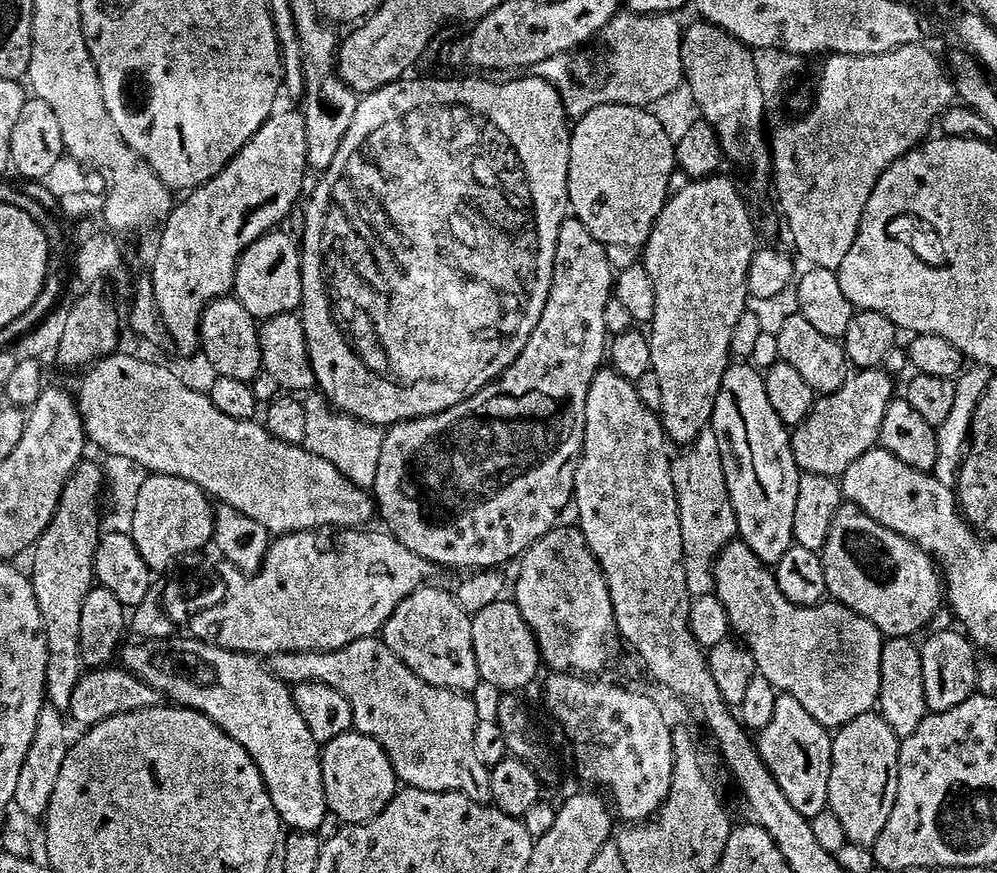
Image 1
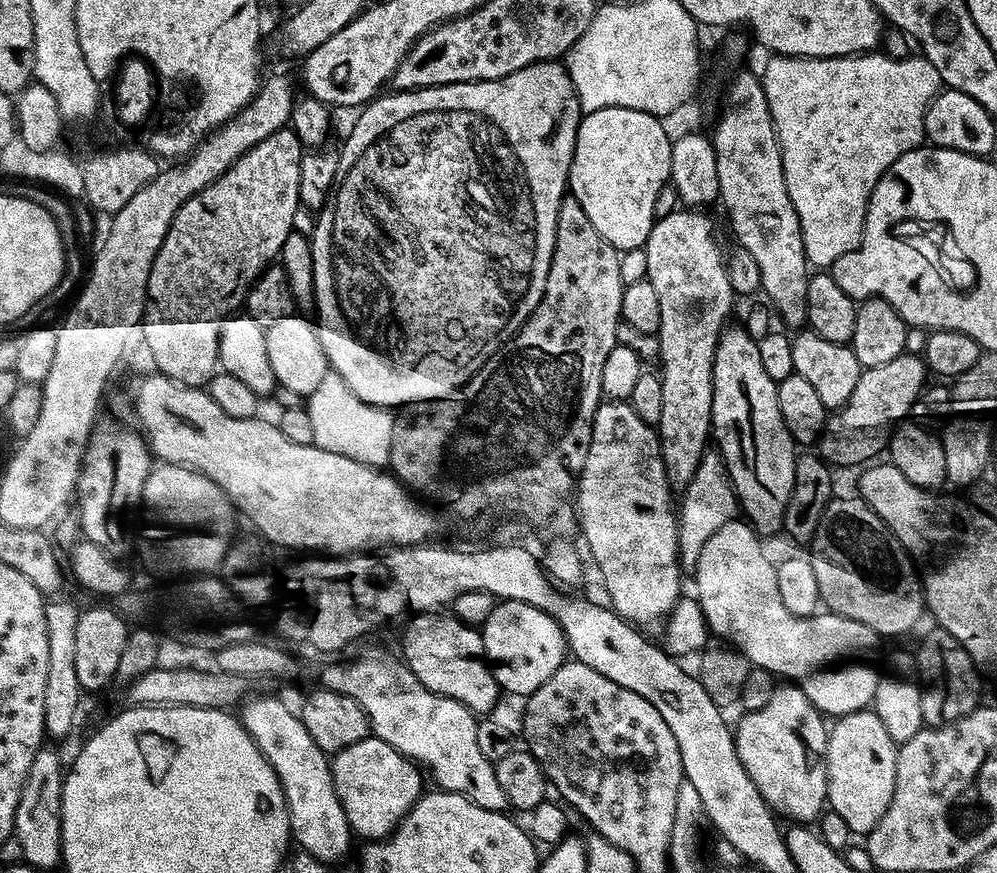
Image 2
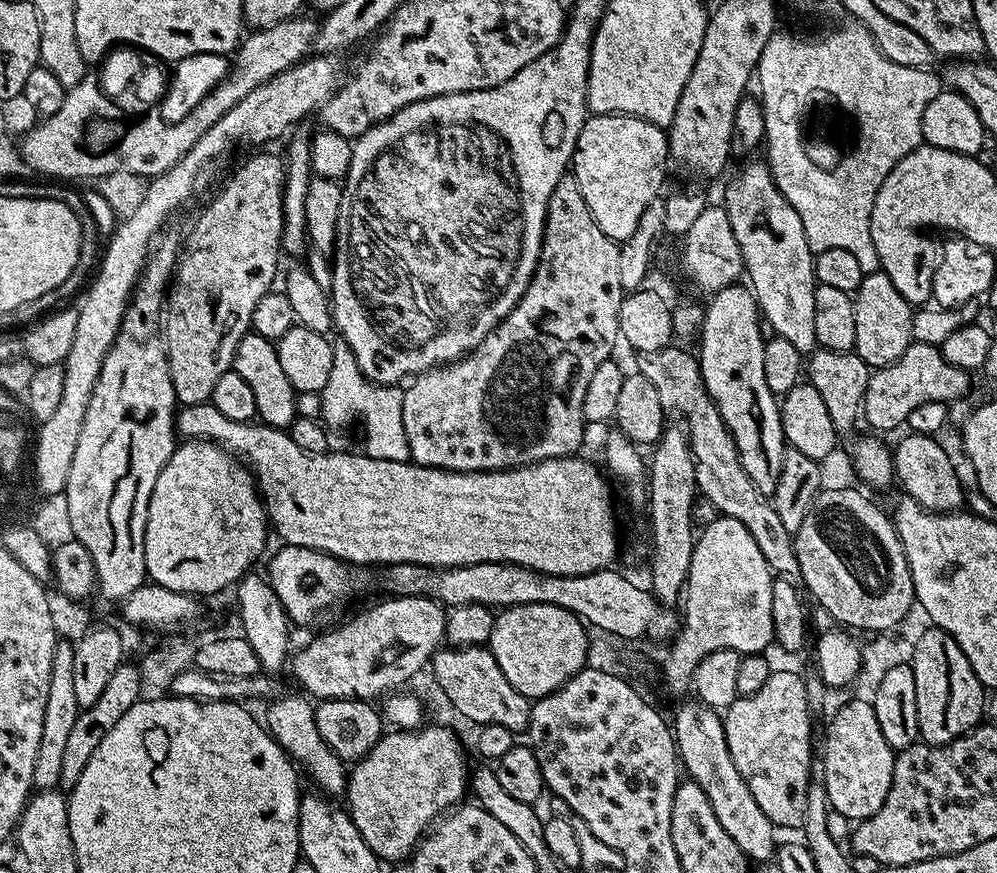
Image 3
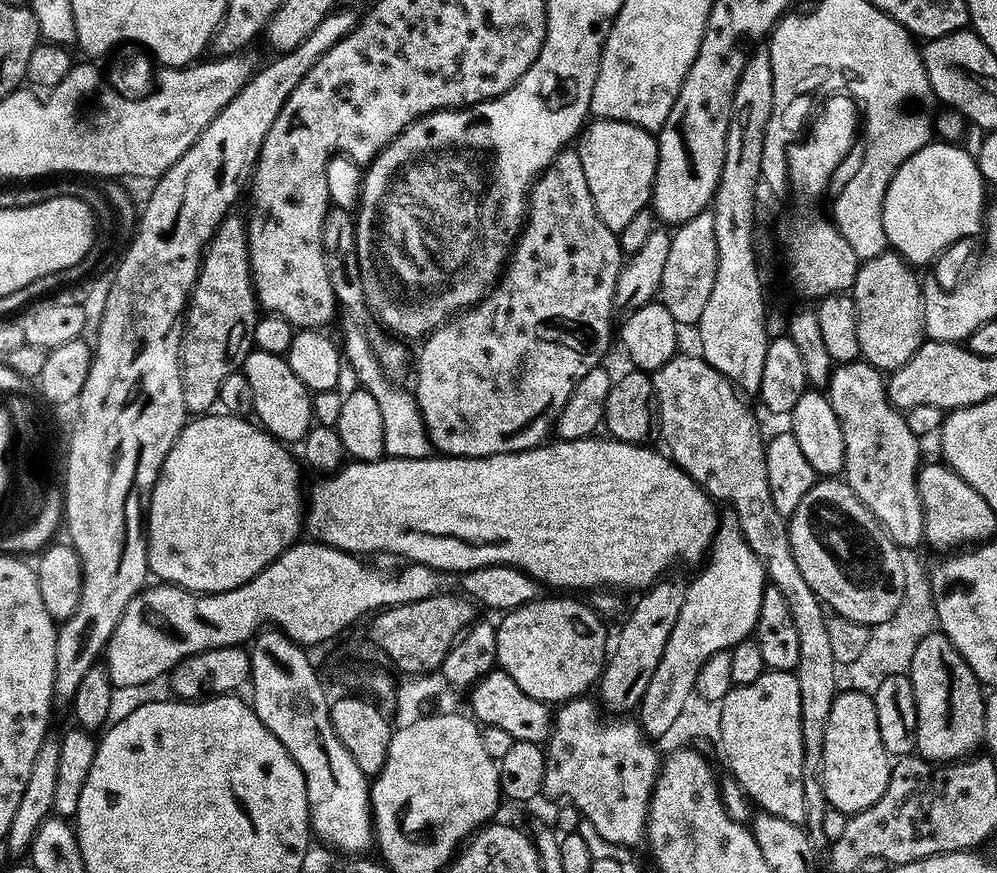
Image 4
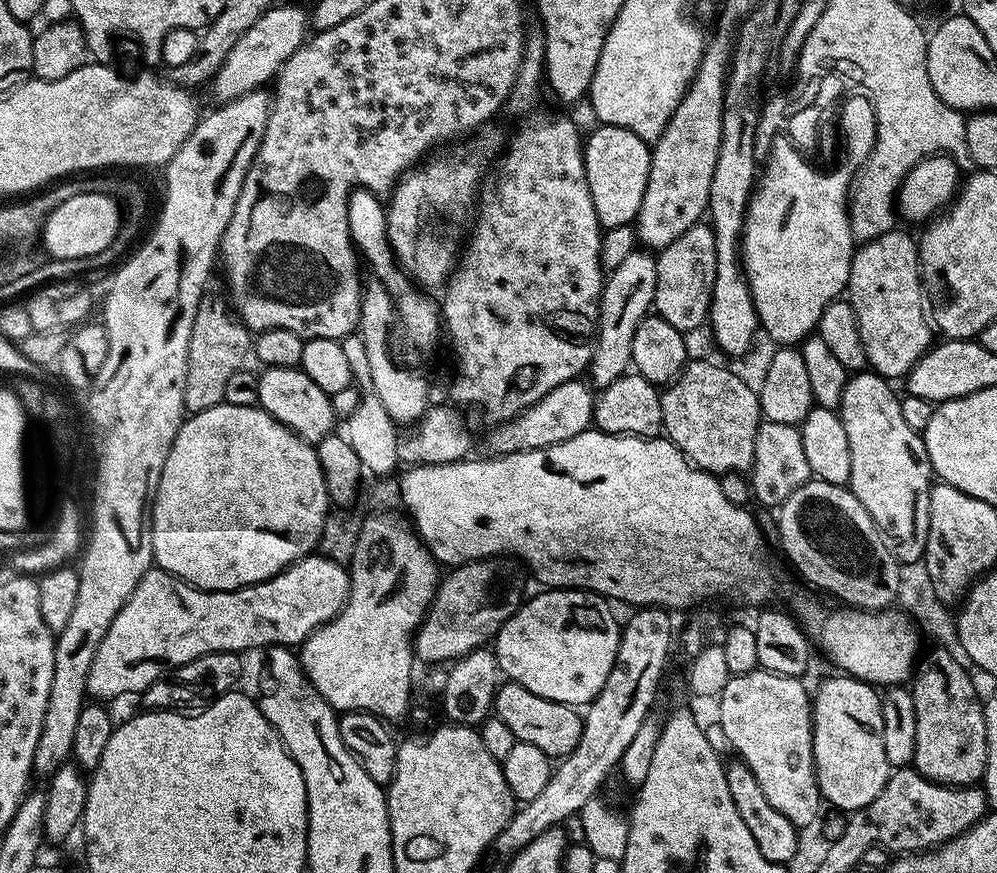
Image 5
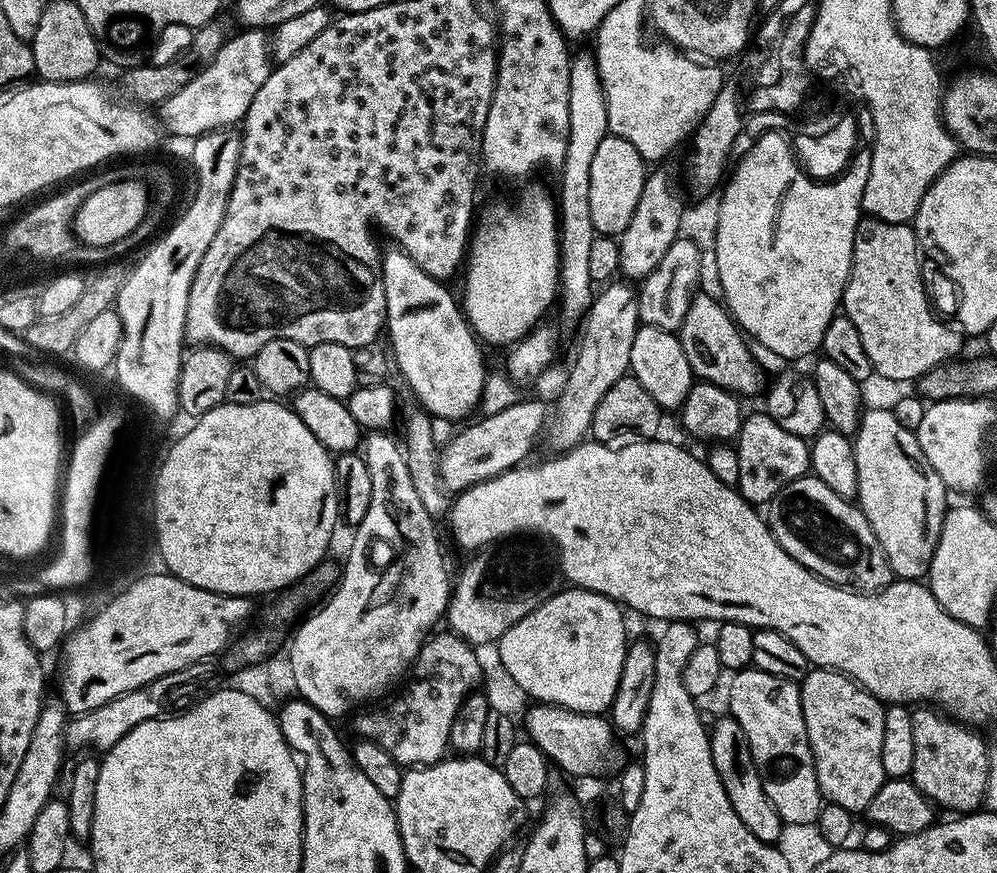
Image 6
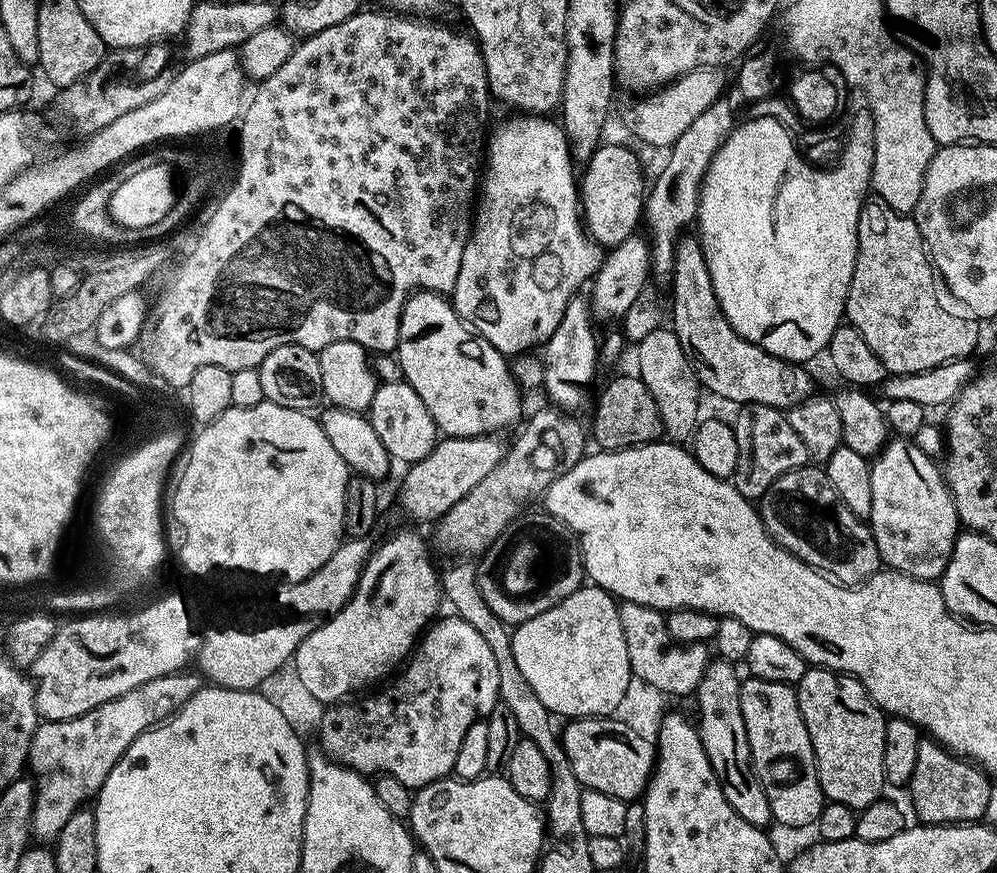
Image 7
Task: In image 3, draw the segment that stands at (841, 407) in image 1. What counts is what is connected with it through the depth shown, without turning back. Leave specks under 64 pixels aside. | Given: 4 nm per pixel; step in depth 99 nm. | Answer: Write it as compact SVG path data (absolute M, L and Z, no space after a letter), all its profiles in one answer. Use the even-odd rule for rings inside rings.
M911 343L908 349L892 364L875 369L869 375L862 420L869 424L869 429L885 434L907 421L910 410L922 406L922 402L942 402L951 405L952 400L960 400L968 392L970 374L958 366L950 366L942 358L939 347L934 344ZM877 428L877 429L876 429Z

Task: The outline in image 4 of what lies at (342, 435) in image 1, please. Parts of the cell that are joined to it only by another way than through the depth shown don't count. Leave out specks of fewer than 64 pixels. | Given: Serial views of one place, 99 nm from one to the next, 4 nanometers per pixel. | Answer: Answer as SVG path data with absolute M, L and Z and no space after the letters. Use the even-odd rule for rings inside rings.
M345 315L342 322L342 354L354 370L363 389L374 396L382 415L384 429L385 453L391 459L420 460L425 459L430 452L428 436L425 434L424 423L420 411L417 409L415 395L396 386L381 368L371 348L367 333L363 332L358 322L359 319L353 315Z

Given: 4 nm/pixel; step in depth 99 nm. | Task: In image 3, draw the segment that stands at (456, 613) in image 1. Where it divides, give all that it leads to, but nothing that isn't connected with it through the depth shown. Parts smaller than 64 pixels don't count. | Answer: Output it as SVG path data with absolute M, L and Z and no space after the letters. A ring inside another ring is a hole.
M441 647L430 661L431 679L446 692L460 718L473 720L476 726L497 724L506 726L513 734L520 734L528 727L532 713L529 697L523 696L510 682L498 666L491 648L479 647Z

